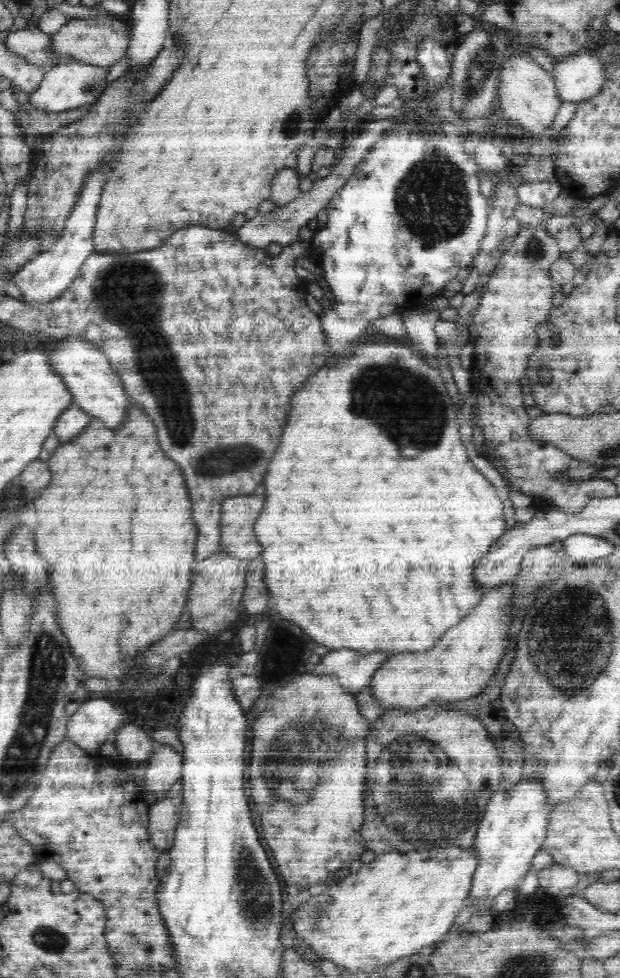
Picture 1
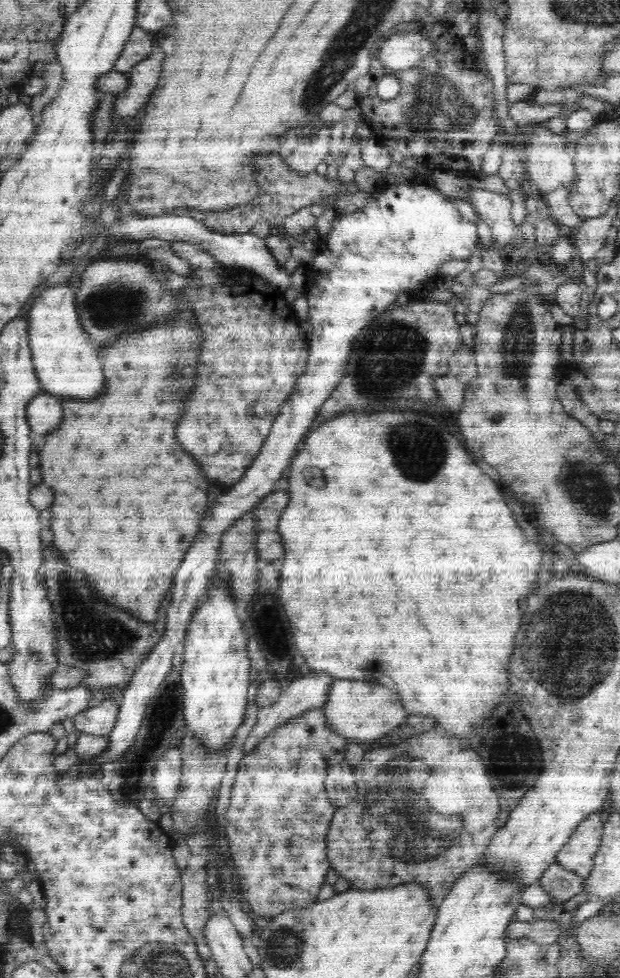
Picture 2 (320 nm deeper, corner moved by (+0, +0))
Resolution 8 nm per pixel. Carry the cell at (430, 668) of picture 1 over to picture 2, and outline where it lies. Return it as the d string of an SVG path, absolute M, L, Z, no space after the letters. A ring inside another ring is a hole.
M334 680L328 700L323 704L328 731L344 737L348 743L374 742L393 732L410 716L400 704L400 697L384 685L360 680Z

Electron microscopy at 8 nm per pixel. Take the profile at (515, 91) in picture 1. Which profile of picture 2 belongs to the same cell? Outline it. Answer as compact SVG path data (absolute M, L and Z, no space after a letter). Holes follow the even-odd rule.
M542 122L535 124L535 133L525 144L525 167L529 179L534 182L538 191L544 195L551 194L559 187L566 187L572 182L576 182L577 174L575 173L573 157L566 151L564 136L554 134L552 131L542 127Z

